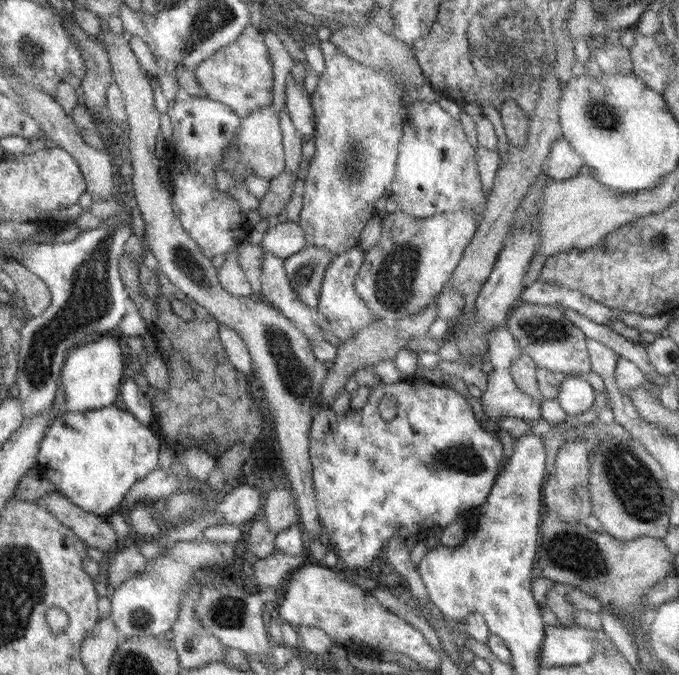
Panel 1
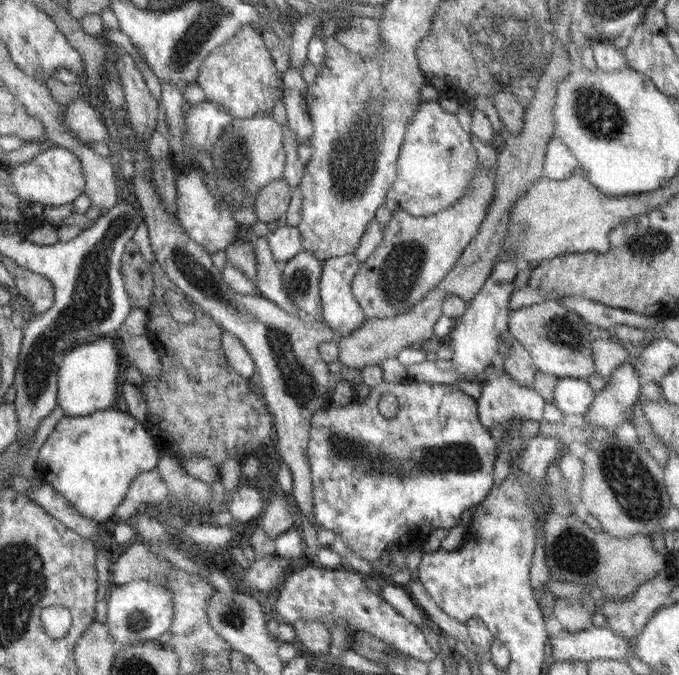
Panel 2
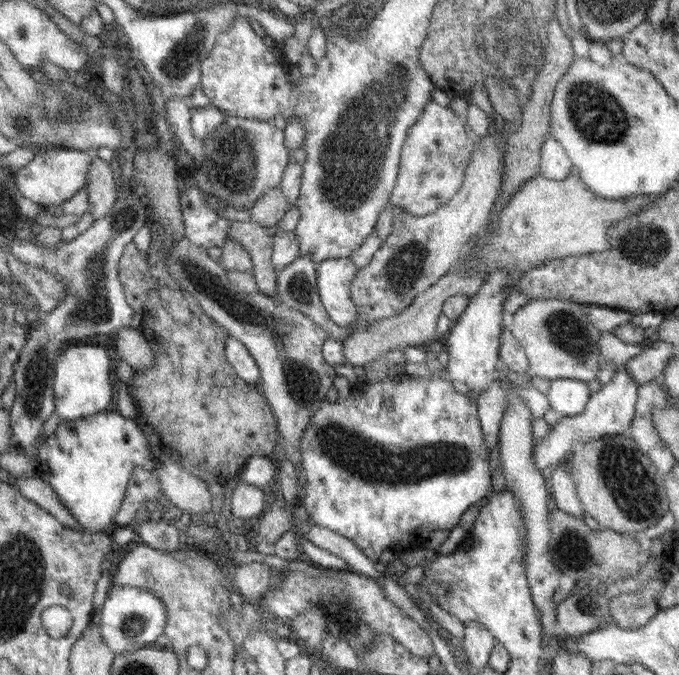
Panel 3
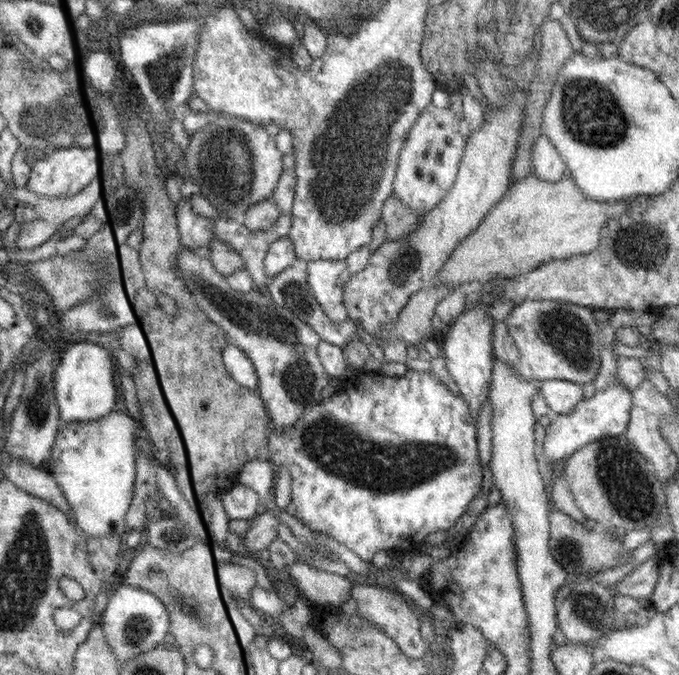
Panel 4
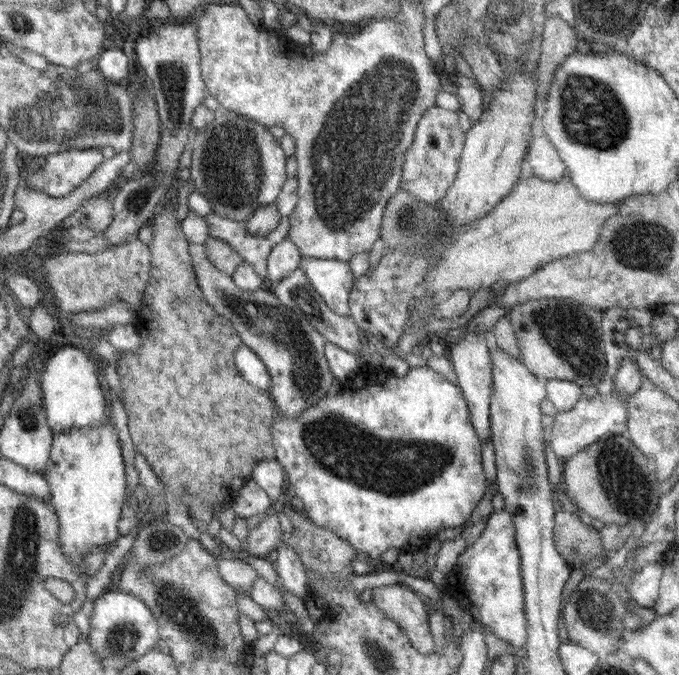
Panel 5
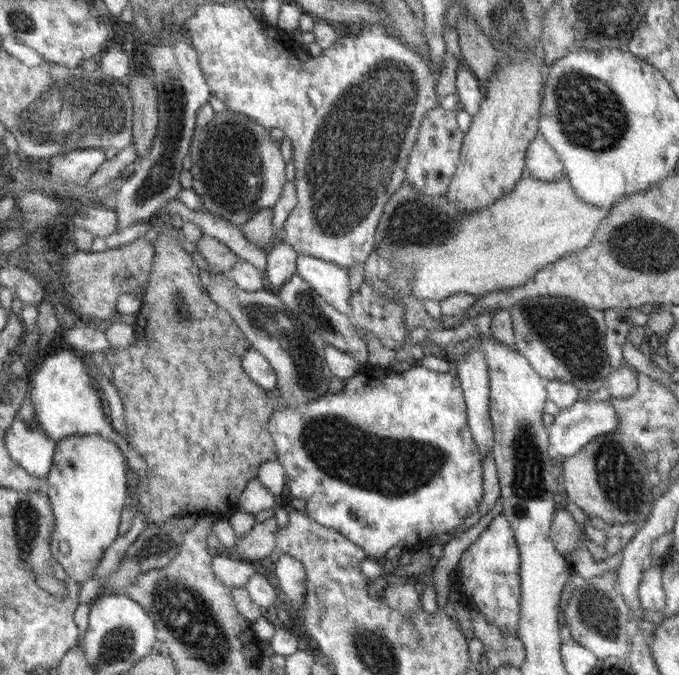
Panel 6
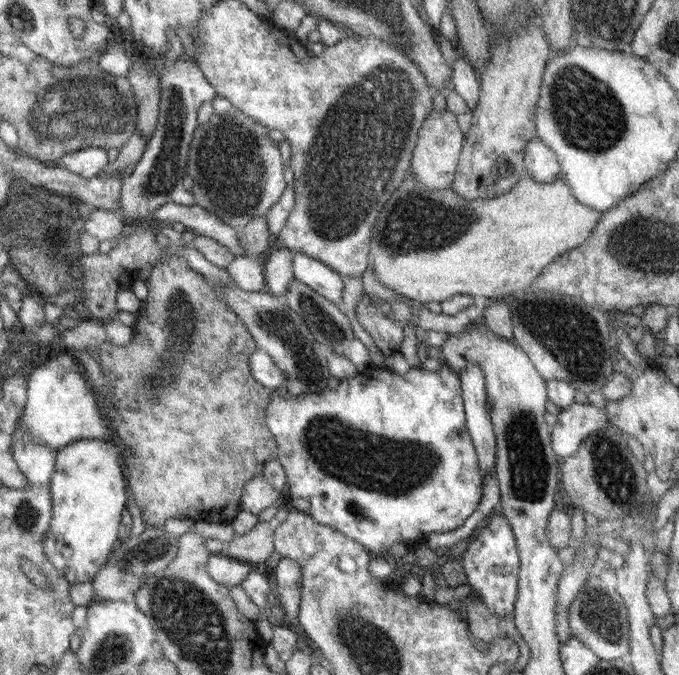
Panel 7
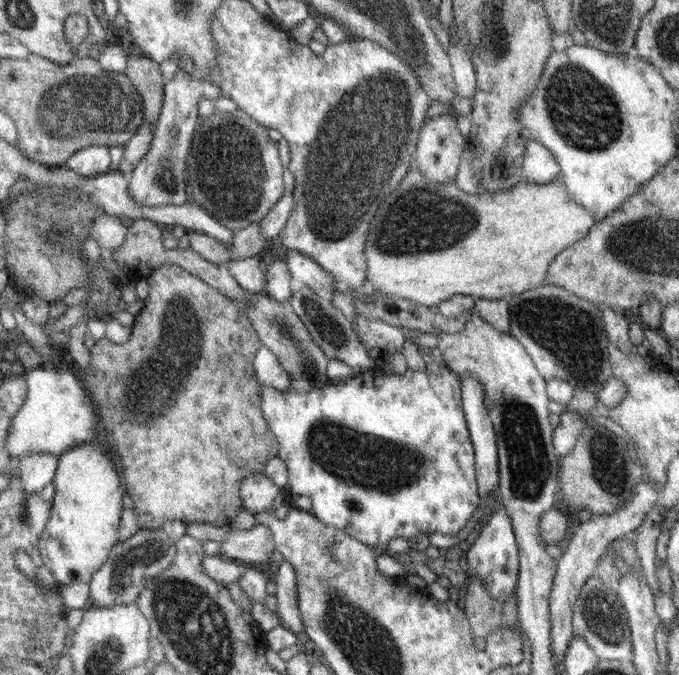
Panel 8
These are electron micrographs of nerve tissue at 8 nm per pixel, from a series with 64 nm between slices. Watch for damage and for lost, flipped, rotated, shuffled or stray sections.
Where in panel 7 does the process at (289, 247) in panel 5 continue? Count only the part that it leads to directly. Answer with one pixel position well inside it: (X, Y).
(279, 270)

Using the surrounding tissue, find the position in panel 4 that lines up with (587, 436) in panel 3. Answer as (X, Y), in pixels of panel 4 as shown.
(584, 437)

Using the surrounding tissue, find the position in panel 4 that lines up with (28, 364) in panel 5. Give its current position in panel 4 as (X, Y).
(35, 362)

